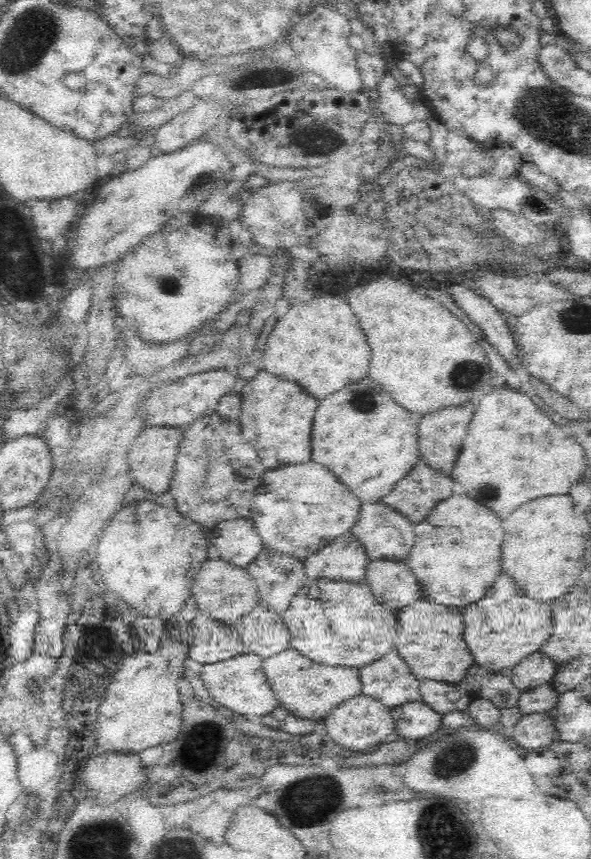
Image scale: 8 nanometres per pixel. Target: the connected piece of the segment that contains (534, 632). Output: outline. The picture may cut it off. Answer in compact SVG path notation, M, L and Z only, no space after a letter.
M508 574L498 576L482 600L464 606L462 620L464 640L470 652L474 654L476 662L488 670L516 667L524 658L538 652L544 640L548 640L552 634L550 604L524 594L524 590L518 588L518 584Z

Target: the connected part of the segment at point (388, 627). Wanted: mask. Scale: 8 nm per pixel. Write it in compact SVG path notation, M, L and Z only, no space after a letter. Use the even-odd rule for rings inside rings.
M306 580L304 588L289 602L283 618L292 636L292 648L328 666L360 669L396 650L396 614L382 600L374 600L372 588L366 582ZM384 614L388 614L388 620L384 620Z

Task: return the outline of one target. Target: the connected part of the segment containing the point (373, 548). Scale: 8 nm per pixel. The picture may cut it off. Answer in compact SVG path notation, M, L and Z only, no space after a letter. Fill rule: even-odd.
M380 500L378 502L368 502L368 504L362 504L360 506L360 512L358 512L358 520L356 524L352 526L352 532L354 536L358 538L358 542L366 548L370 560L378 560L378 558L384 558L384 560L406 560L412 552L412 544L416 540L416 532L414 532L414 524L408 522L400 512L396 512L394 508L382 504Z

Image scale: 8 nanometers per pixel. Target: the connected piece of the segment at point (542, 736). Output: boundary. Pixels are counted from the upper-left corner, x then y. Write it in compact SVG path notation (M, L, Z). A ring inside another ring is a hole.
M547 711L523 714L520 722L512 726L508 731L513 744L524 753L525 749L546 746L546 740L551 740L556 736L554 718L552 717L548 720L546 716L551 715Z

